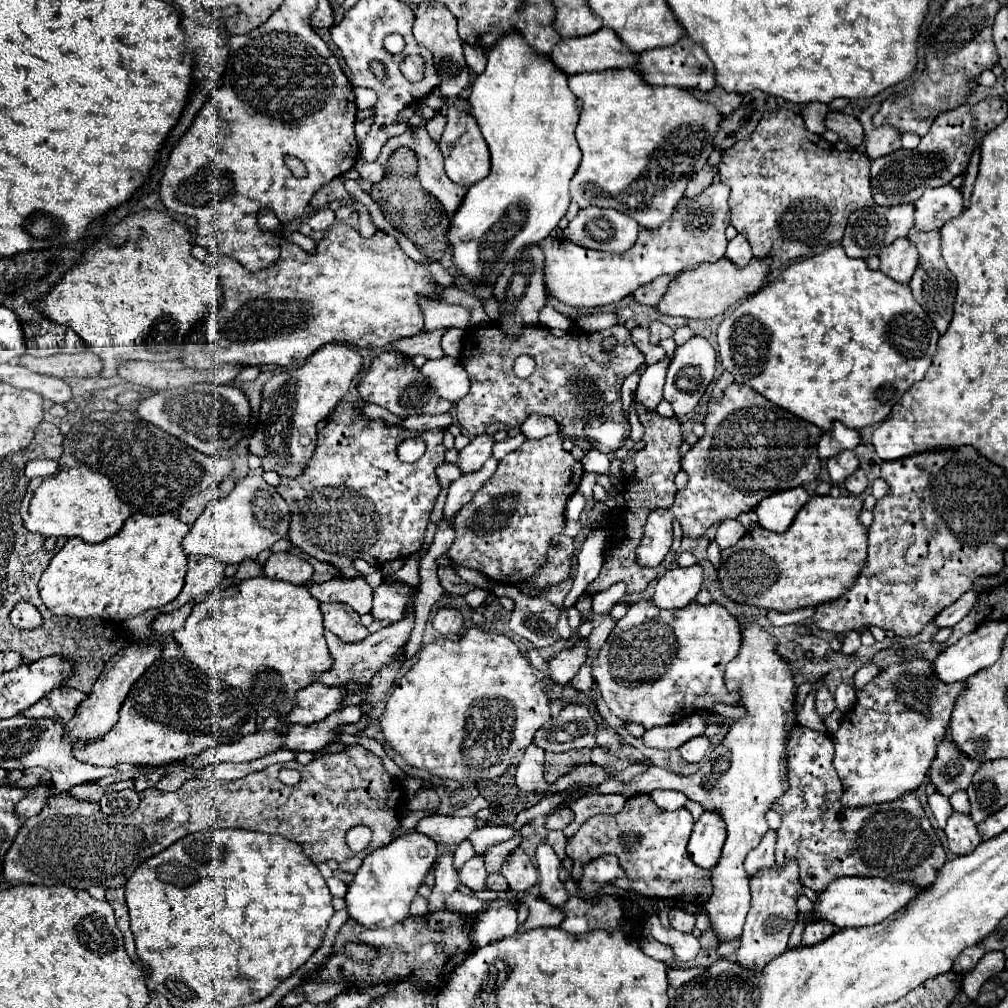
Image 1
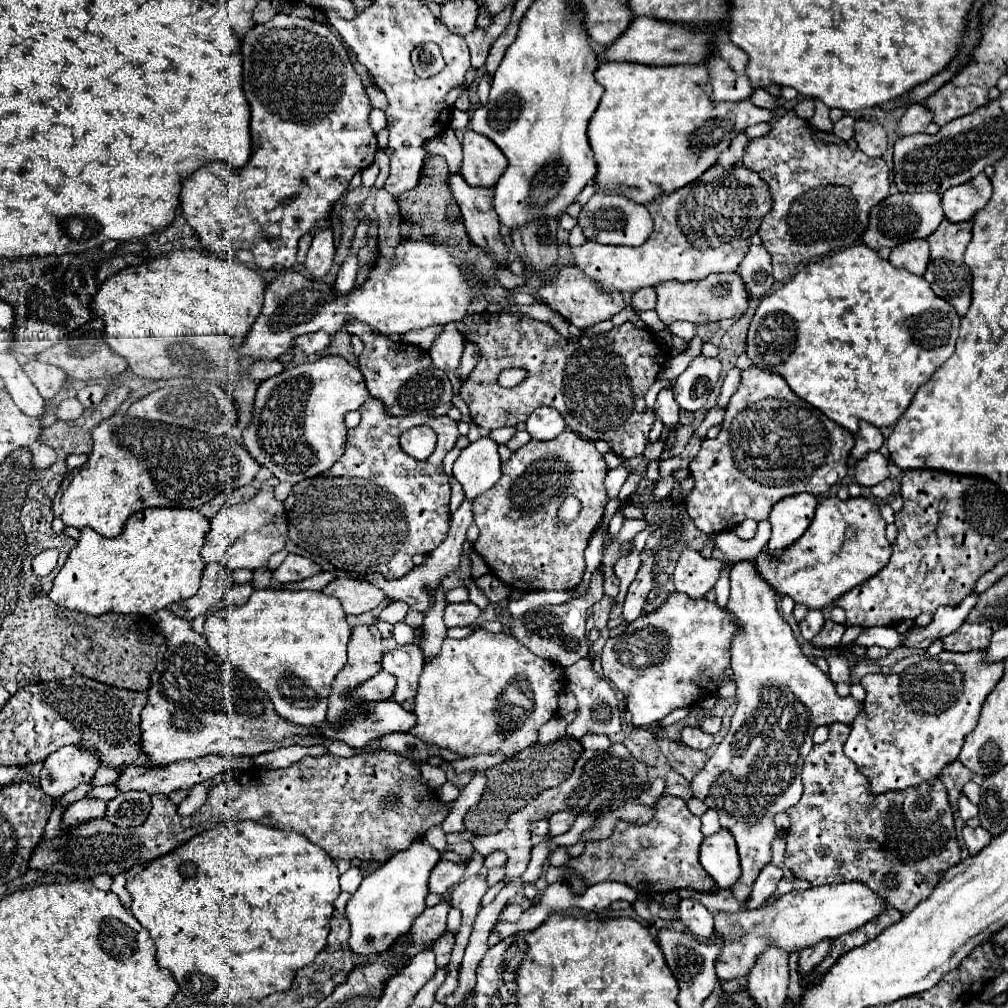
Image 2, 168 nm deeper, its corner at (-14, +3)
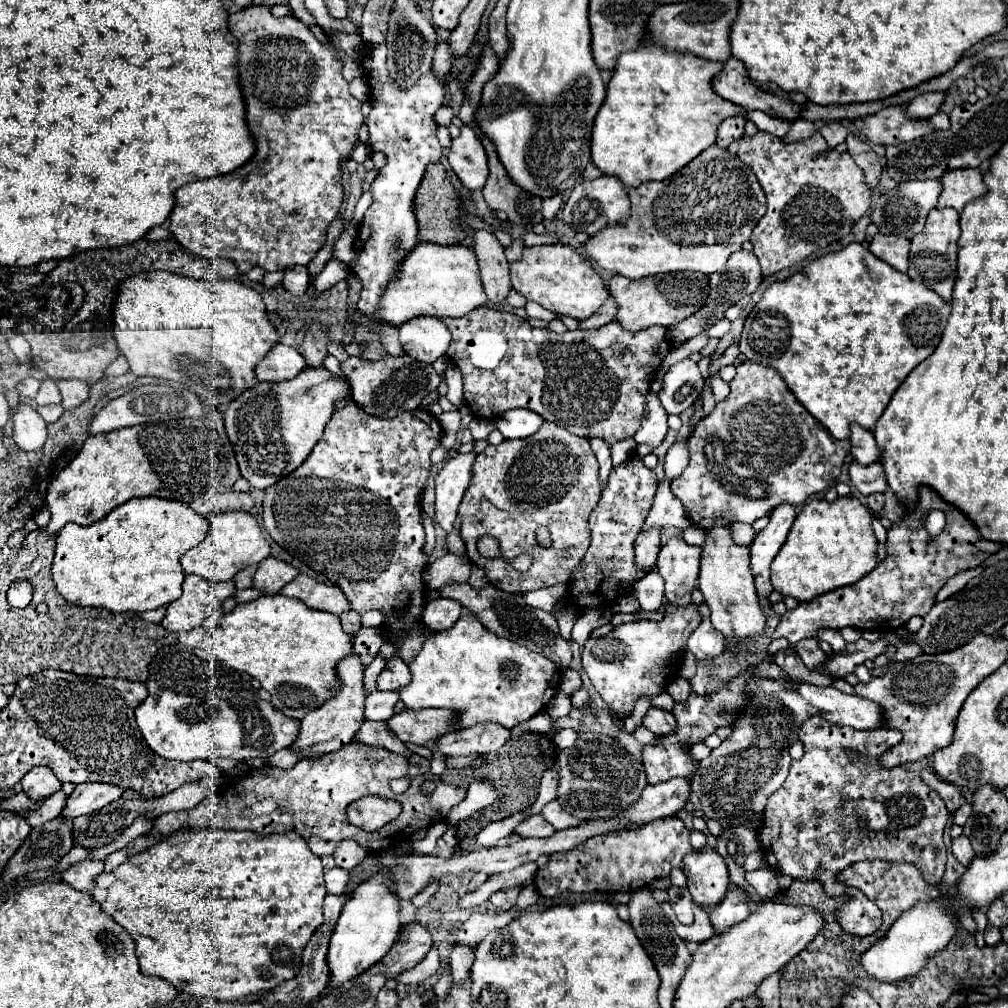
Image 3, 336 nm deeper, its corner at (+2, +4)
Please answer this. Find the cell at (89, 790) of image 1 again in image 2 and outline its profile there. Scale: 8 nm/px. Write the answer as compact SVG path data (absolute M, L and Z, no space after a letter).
M84 797L74 801L62 819L62 829L68 829L70 825L80 825L86 823L94 817L104 817L106 815L106 801L94 799L94 797Z

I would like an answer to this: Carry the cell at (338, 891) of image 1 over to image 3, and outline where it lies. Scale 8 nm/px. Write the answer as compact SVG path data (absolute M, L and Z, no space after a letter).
M332 868L324 874L326 878L326 886L328 886L328 892L330 894L342 894L346 890L346 884L348 884L348 872L344 868Z

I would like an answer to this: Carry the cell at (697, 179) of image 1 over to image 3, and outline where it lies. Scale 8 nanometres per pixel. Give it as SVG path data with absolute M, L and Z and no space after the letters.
M730 116L718 126L718 146L728 148L734 140L740 140L744 136L744 124L748 122L746 116Z

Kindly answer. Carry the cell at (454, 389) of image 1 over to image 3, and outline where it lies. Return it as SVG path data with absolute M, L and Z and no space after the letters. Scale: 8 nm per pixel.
M418 316L400 326L400 342L412 358L432 364L450 346L450 332L436 316Z

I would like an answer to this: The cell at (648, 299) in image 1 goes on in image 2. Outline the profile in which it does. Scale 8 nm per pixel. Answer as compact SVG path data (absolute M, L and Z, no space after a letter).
M654 287L640 289L638 293L634 293L634 297L632 297L632 309L636 313L648 311L648 309L654 309L654 307L656 307L656 289Z

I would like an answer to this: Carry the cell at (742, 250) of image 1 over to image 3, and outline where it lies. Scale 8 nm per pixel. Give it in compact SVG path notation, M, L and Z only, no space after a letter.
M738 250L738 252L734 252L734 254L728 258L726 268L724 268L722 272L716 272L716 274L708 276L708 282L710 282L710 294L708 294L708 298L706 298L704 308L700 308L698 312L694 312L692 316L688 316L688 320L682 320L680 324L676 324L676 326L670 328L668 334L670 334L670 340L674 342L674 346L678 346L678 344L686 342L688 338L692 338L692 336L696 336L696 334L708 330L712 324L716 324L718 320L724 318L724 312L726 312L732 304L736 304L736 302L740 302L744 296L750 296L752 292L756 292L756 288L758 288L760 282L762 282L760 264L758 264L758 260L756 260L756 256L754 256L752 252L748 252L748 250Z

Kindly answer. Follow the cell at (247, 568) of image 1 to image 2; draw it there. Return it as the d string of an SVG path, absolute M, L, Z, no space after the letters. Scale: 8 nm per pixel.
M242 583L242 585L232 585L228 591L226 591L226 595L224 595L224 599L222 599L222 605L242 605L242 603L246 603L248 601L248 597L254 593L254 587L252 587L252 583Z

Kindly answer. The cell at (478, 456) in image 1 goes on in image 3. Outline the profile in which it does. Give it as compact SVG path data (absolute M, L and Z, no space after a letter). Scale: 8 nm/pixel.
M458 454L452 460L446 460L444 468L438 472L436 484L436 522L447 532L454 529L458 504L470 484L472 464L476 454Z

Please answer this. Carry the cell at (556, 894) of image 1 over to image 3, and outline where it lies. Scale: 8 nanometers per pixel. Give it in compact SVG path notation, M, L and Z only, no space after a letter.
M454 946L452 954L450 954L450 966L452 966L452 976L454 976L454 982L460 984L468 978L468 970L474 962L474 954L470 948L466 946Z

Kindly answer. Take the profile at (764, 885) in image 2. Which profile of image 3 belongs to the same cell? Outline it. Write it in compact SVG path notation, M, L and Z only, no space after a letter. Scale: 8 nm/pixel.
M730 886L726 898L720 904L712 906L708 910L708 914L710 914L710 922L714 926L714 934L724 932L724 928L732 928L732 926L740 924L740 920L746 920L746 916L750 914L748 906L744 902L744 892L740 888Z

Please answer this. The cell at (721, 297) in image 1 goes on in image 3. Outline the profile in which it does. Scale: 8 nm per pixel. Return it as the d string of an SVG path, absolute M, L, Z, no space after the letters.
M670 272L670 274L656 274L644 280L628 280L624 276L612 276L608 284L610 296L618 304L616 322L630 332L640 332L650 326L674 326L680 320L692 316L698 308L704 306L708 298L708 276L696 272Z

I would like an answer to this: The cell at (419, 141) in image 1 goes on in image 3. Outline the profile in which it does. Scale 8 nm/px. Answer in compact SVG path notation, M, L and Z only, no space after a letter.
M478 230L474 234L474 250L478 256L480 276L488 300L492 304L504 304L512 288L504 248L494 234L490 234L488 230Z

